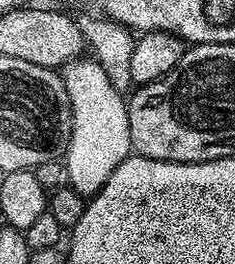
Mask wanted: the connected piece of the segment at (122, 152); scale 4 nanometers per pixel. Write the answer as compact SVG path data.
M82 57L65 64L63 78L71 105L71 137L69 138L69 148L66 149L63 156L65 177L68 186L73 187L83 196L92 197L96 191L103 189L107 177L111 177L111 173L115 173L117 166L124 159L128 159L133 151L127 99L122 92L117 91L115 85L108 79L93 57Z

